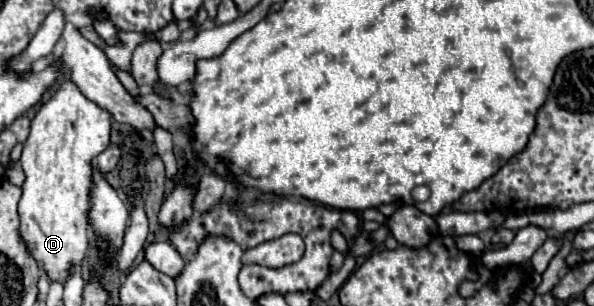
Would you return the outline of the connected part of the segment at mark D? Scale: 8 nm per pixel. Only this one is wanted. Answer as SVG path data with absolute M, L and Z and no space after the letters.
M72 80L60 82L60 86L52 92L52 96L46 102L40 104L40 110L32 118L30 136L24 142L20 158L20 164L26 174L18 206L20 234L26 240L26 244L32 248L32 256L38 260L40 268L48 272L50 280L64 282L68 276L68 268L72 264L80 264L80 260L86 254L88 232L90 232L88 208L92 206L90 190L92 190L94 160L100 152L104 152L110 146L110 130L112 130L112 114L106 108L100 108L98 104L88 100Z

